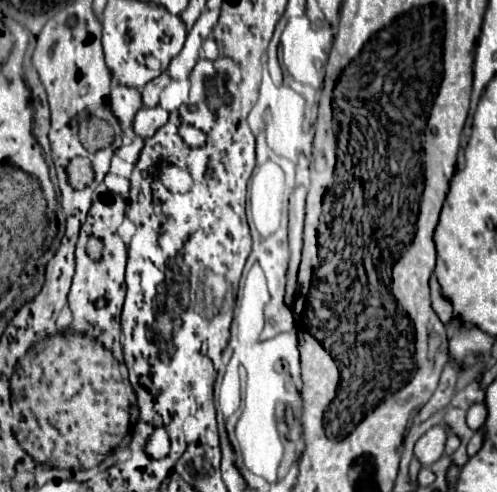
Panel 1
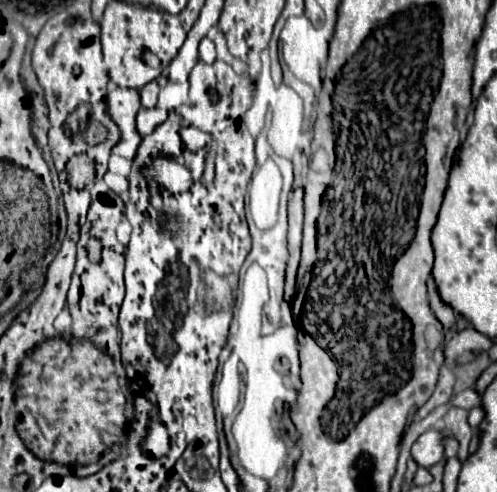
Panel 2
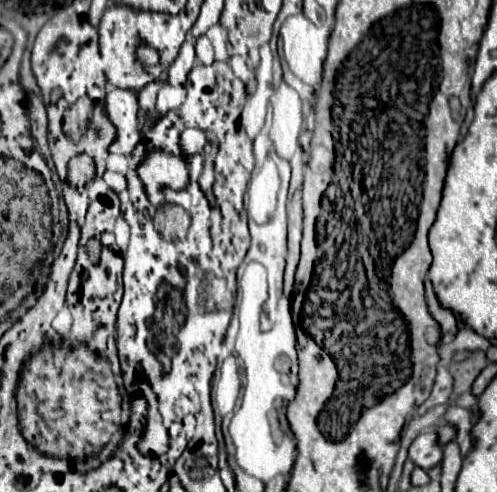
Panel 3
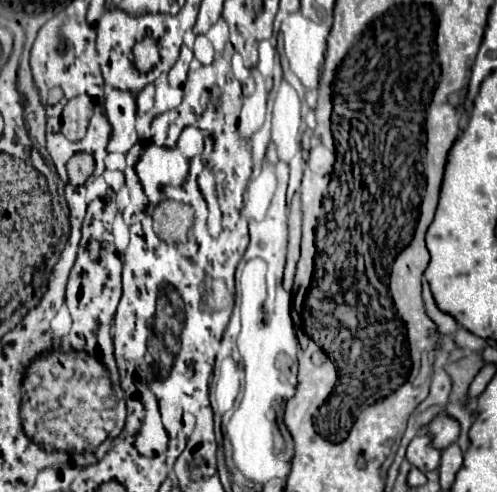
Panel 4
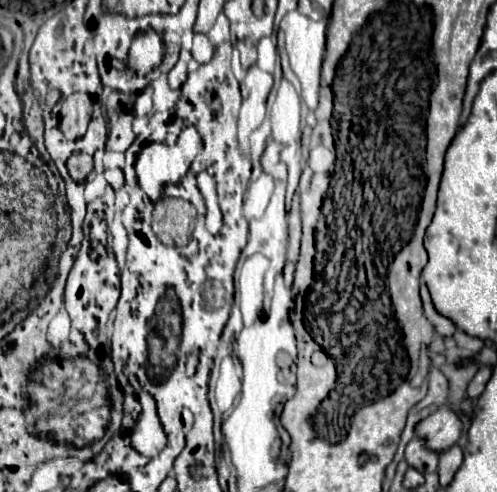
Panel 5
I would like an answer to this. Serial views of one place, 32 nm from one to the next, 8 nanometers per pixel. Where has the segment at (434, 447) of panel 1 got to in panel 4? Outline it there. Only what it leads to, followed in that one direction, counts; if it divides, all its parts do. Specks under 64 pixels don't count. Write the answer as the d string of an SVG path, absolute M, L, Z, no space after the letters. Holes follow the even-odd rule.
M418 434L406 452L406 458L412 462L412 466L420 468L422 472L430 472L438 468L440 464L440 450L432 446L432 434Z

